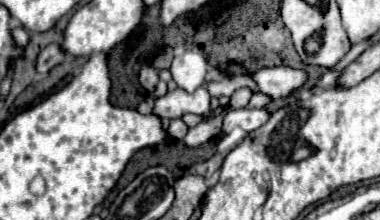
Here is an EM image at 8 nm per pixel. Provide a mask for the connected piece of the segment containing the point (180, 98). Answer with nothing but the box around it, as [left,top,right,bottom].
[152,88,210,120]

